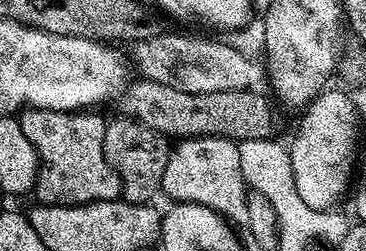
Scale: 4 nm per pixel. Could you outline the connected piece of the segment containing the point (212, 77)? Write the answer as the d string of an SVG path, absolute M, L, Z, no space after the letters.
M157 33L153 37L148 39L141 39L139 41L133 41L129 45L129 51L131 51L130 62L133 64L135 62L135 67L140 72L138 73L144 79L151 79L155 83L160 83L161 85L169 85L173 89L181 89L181 93L217 93L218 91L252 91L258 95L264 94L268 90L269 80L267 78L267 72L265 70L264 64L259 63L255 59L250 59L243 51L238 51L231 43L222 43L219 39L202 39L199 35L163 35L163 33Z

